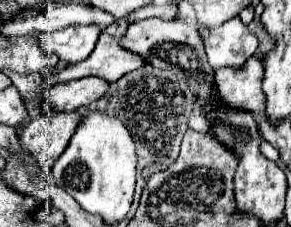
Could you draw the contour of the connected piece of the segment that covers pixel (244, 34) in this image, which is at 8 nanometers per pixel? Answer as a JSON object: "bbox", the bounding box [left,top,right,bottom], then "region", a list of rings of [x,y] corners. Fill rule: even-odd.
{"bbox":[204,16,258,68],"region":[[[236,16],[218,28],[206,30],[204,46],[206,46],[210,66],[240,68],[246,62],[246,58],[254,56],[258,48],[258,40],[254,34],[248,32],[248,28]]]}

